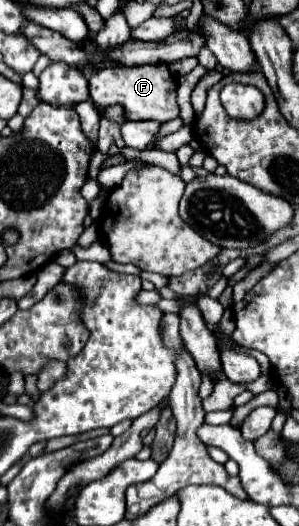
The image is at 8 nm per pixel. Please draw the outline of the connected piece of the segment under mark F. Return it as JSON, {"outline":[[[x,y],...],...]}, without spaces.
{"outline":[[[165,63],[141,67],[103,67],[101,71],[93,71],[89,75],[89,95],[99,115],[109,105],[121,105],[125,119],[129,121],[155,120],[165,123],[179,117],[179,105],[175,101],[177,83]]]}

